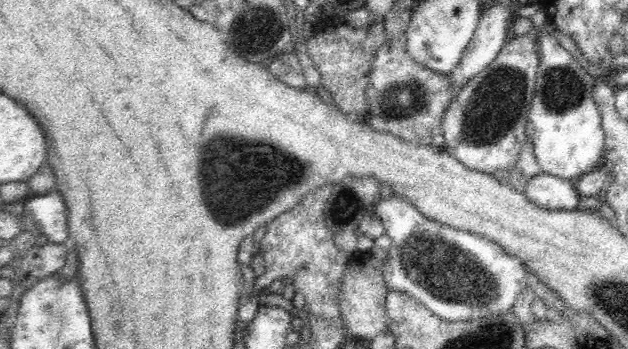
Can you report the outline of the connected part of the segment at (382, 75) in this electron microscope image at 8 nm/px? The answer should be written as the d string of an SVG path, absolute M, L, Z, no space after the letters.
M400 35L396 41L387 41L384 43L372 63L370 71L369 86L366 90L367 102L369 105L370 125L374 130L394 135L419 147L431 146L434 135L439 132L443 115L453 98L451 77L438 74L426 67L422 67L418 61L413 61L406 50L406 35Z

